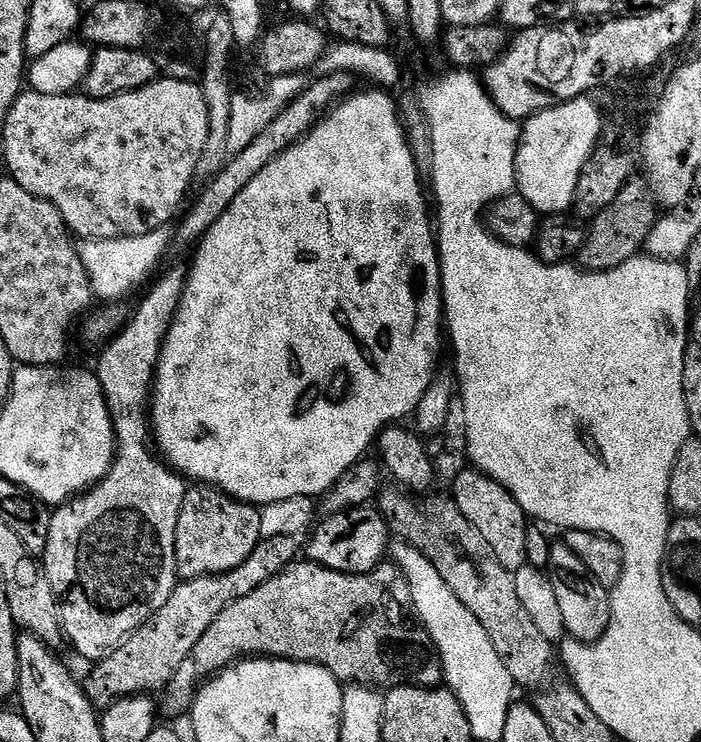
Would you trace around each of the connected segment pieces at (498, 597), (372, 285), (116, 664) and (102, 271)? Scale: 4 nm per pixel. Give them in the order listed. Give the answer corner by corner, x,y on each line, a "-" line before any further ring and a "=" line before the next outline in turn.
384,490
378,496
378,501
380,500
378,511
388,521
389,529
395,535
397,532
404,539
401,541
405,545
416,548
424,555
431,562
437,574
444,579
449,590
458,598
458,602
462,602
462,606
466,606
466,610
470,610
470,614
474,614
474,618
478,618
482,630
486,632
486,638
490,638
490,642
494,646
494,654
498,654
499,661
506,667
509,679
517,687
520,685
532,688
531,690
541,687
546,682
544,680
549,676
552,668
554,644
553,641
542,638
542,634
538,634
538,628
534,626
534,622
530,622
530,616
522,610
522,604
518,602
518,596
514,594
513,573
506,571
492,557
491,550
486,546
482,536
478,534
478,530
474,530
474,526
470,526
470,522
466,522
466,518
462,518
462,514
451,499
424,500
421,504
415,504
412,501
415,499
411,495
400,490
395,491
=
370,90
374,92
360,92
349,95
347,98
335,105
327,114
321,116
319,122
313,126
302,139
296,141
270,162
266,170
230,202
226,214
210,226
203,240
195,245
196,257
192,260
192,269
189,267
184,282
184,292
180,295
180,303
176,305
172,323
168,326
168,332
164,336
164,344
160,347
160,354
156,357
154,365
154,379
150,385
150,436
158,449
159,455
163,457
169,468
177,471
184,478
201,485
214,488
233,500
240,500
244,504
263,506
282,502
282,498
298,498
299,496
311,496
313,498
323,497
324,493
330,491
339,480
341,480
348,469
361,463
364,451
373,447
380,433
385,428
395,425
403,416
411,417
416,411
422,394
433,383
432,371
436,368
436,347
442,340
442,289
440,286
440,258
438,255
438,241
434,235
434,224
430,219
430,208
424,205
424,198
418,192
418,176
414,172
414,160
410,156
403,132
400,130
400,122
396,118
396,110
389,93
384,90
=
283,536
282,538
261,539
260,544
242,562
221,576
203,576
193,580
185,580
176,585
163,597
156,612
140,628
137,628
128,639
120,643
114,651
108,653
103,660
91,665
92,673
82,687
89,703
103,710
113,700
121,700
123,696
139,696
152,694
163,689
176,668
190,654
194,642
210,630
210,622
226,610
238,598
246,598
250,590
258,590
262,582
274,578
282,569
297,559
302,552
300,536
=
167,227
156,228
153,232
141,236
123,236
113,240
81,239
78,244
78,257
85,271
88,272
88,282
92,287
93,297
100,302
120,302
116,300
122,299
139,280
144,280
151,274
152,267
155,266
156,259
163,254
168,240
170,244
170,232

